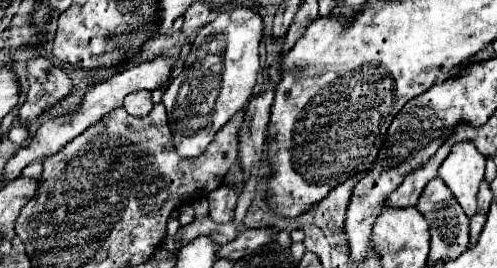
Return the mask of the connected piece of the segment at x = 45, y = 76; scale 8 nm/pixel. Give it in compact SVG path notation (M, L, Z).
M37 56L29 60L29 92L27 102L21 106L19 118L23 124L31 124L37 120L37 116L43 114L43 110L57 100L71 94L73 82L67 78L67 74L53 66L49 60Z

